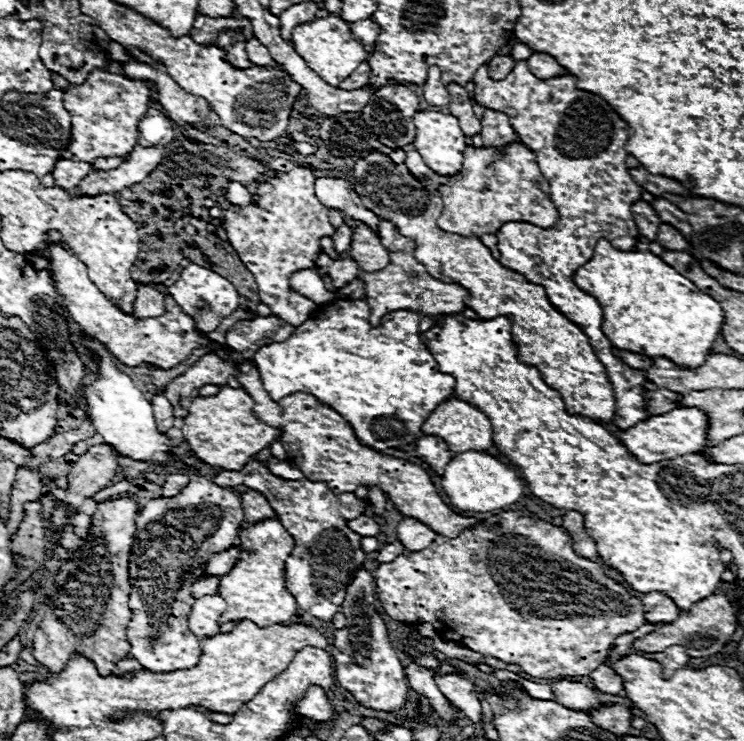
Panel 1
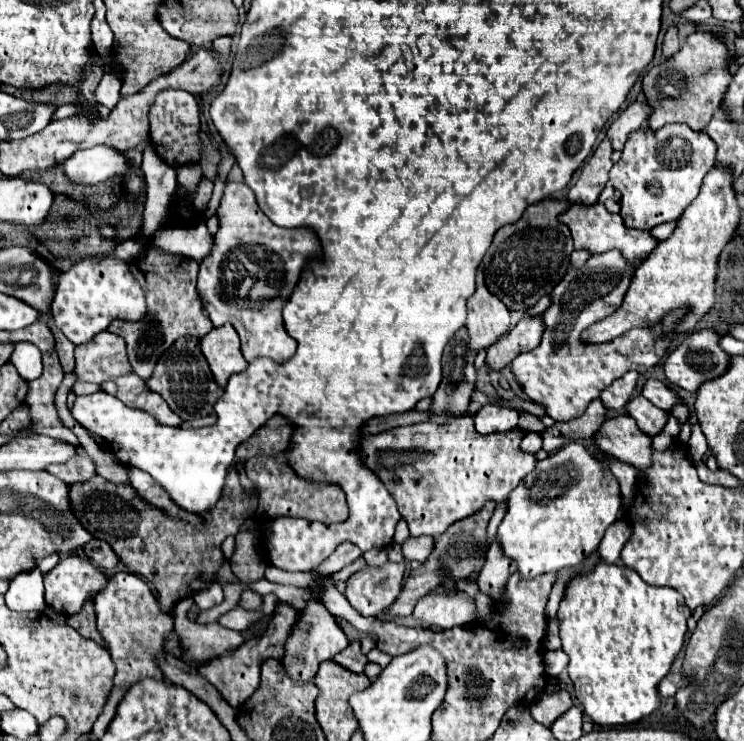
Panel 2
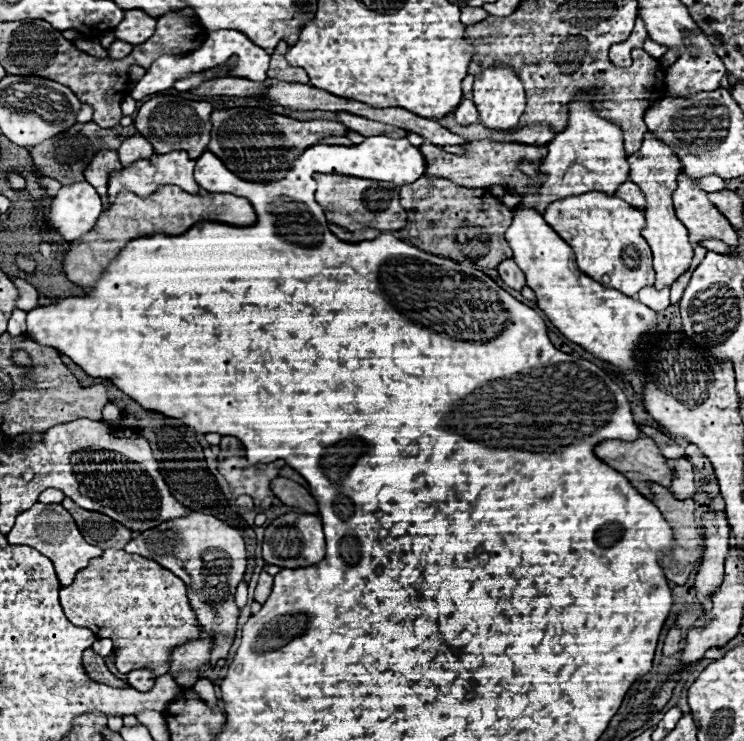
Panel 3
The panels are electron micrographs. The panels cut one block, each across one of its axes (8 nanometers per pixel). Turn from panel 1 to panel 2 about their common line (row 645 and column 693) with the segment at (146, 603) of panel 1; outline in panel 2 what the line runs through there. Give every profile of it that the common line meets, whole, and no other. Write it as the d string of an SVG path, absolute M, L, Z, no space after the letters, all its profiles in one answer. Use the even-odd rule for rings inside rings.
M646 124L630 134L622 158L610 170L610 182L620 192L620 216L626 228L652 230L658 224L676 220L688 208L688 204L698 196L704 176L716 166L716 146L706 132L694 132L686 124L666 124L658 132L650 130Z

